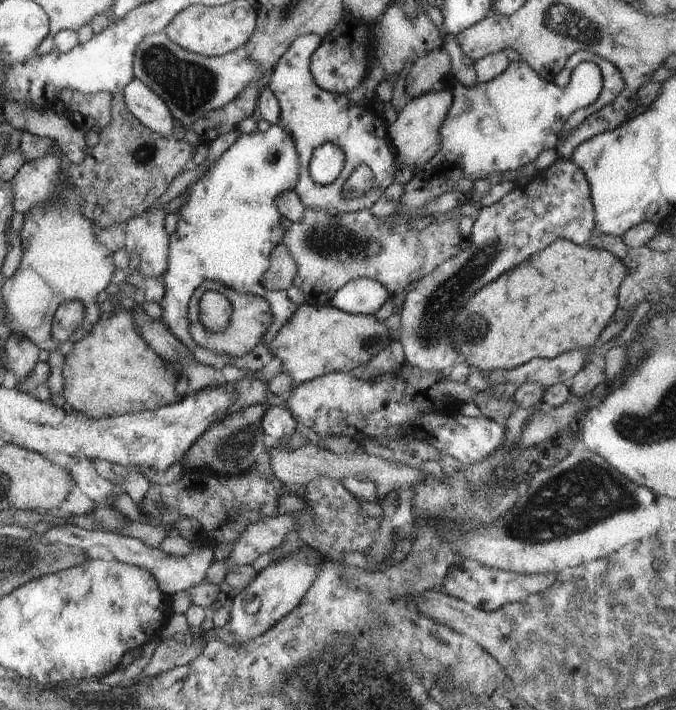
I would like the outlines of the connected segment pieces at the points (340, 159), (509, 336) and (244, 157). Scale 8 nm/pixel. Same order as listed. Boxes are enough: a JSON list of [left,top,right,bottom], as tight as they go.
[[309,144,344,185],[452,240,626,372],[158,125,299,373]]

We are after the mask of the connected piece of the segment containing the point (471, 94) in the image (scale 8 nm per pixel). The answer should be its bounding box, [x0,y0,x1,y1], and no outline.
[395,60,603,225]

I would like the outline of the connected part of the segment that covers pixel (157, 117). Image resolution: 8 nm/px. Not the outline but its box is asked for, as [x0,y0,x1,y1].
[123,79,174,137]

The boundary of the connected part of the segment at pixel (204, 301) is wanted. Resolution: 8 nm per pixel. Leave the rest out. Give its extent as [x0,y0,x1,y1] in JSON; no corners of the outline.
[199,292,232,334]

